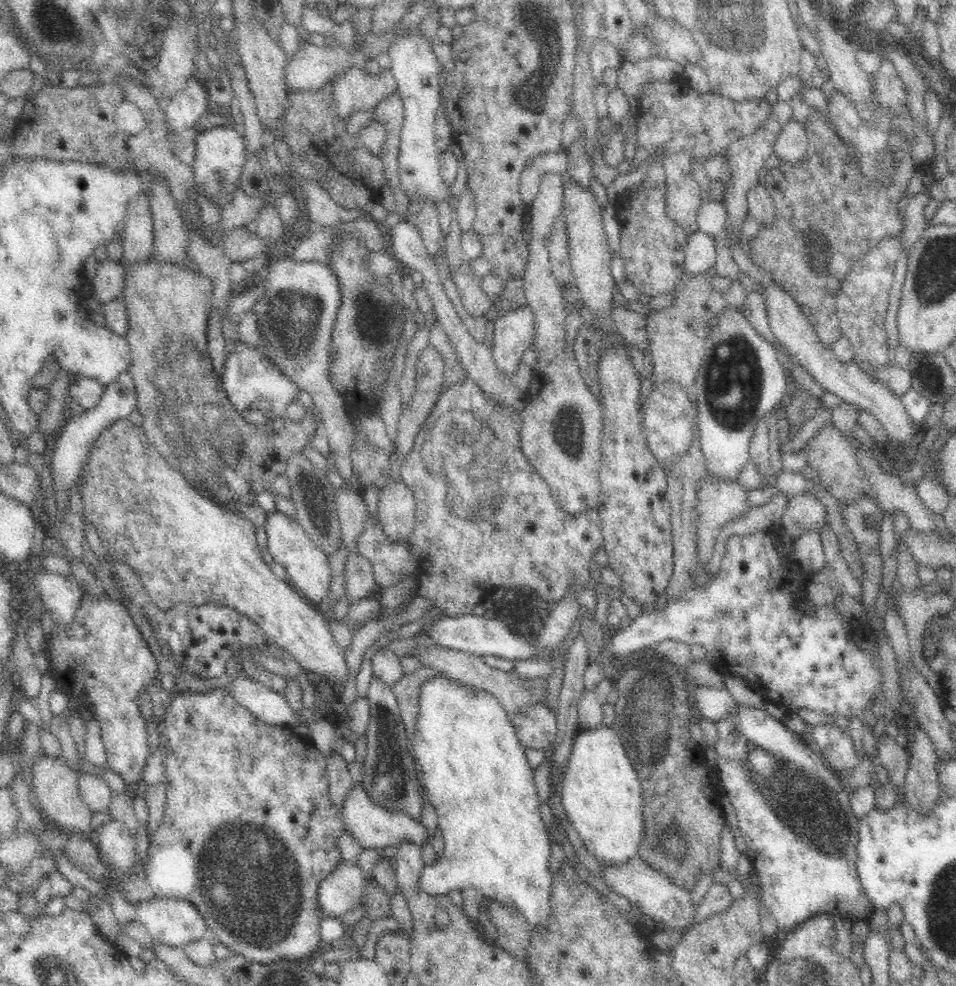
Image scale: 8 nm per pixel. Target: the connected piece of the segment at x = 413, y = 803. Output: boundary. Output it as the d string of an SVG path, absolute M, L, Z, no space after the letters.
M373 678L366 698L370 705L370 718L365 730L366 756L362 763L360 783L374 804L389 812L406 812L412 821L420 823L426 796L422 791L420 776L417 776L418 763L408 750L410 740L396 697L384 682Z

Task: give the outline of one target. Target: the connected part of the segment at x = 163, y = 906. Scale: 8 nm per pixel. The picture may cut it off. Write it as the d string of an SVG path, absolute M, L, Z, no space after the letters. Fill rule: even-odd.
M156 896L156 898L142 900L142 902L136 904L136 907L135 918L146 929L146 934L150 935L150 939L157 946L184 948L191 942L212 938L212 932L206 919L196 908L196 905L188 899Z

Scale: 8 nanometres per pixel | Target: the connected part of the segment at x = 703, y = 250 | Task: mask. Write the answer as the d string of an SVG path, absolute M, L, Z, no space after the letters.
M698 230L689 235L685 248L685 272L698 275L715 270L717 255L714 239L714 236Z

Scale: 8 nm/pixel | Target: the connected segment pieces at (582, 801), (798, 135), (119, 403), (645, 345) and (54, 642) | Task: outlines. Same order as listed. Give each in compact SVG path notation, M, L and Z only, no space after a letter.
M598 726L589 730L579 730L572 742L572 750L564 768L561 782L561 802L567 820L578 832L588 852L600 863L622 864L628 858L636 856L638 846L642 844L642 785L634 771L634 765L622 745L620 737L611 727Z
M792 118L777 135L773 159L797 163L804 156L808 145L805 126Z
M124 371L114 382L107 384L98 404L90 410L84 411L79 417L68 418L64 426L60 429L60 436L55 444L53 455L49 458L51 463L51 478L53 478L53 486L56 487L56 504L58 515L63 514L62 508L66 504L66 494L70 490L70 486L74 484L78 470L82 466L82 462L88 458L90 453L90 444L99 437L104 429L107 429L112 422L124 419L136 407L136 391L132 379L126 371Z
M616 307L611 314L621 334L623 342L632 345L641 354L651 352L651 340L647 331L647 316L644 313L626 311L625 307Z
M84 593L76 608L76 614L70 624L55 622L51 632L46 637L44 646L50 662L50 673L54 673L56 684L64 688L64 695L70 695L72 686L80 686L76 691L78 709L86 708L92 713L92 719L100 725L100 738L105 745L107 766L131 787L132 783L139 782L138 776L142 772L146 759L149 758L148 734L149 727L140 713L136 701L142 693L147 693L148 687L153 686L153 681L161 679L159 664L150 651L142 633L132 621L130 613L125 608L122 600L111 600L106 594L92 595Z

